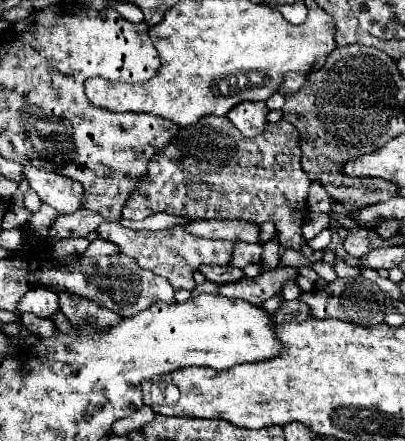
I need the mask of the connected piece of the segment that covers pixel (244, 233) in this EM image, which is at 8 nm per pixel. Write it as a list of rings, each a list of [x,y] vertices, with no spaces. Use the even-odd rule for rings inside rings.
[[[194,220],[186,230],[202,238],[222,238],[230,242],[242,240],[260,244],[260,226],[246,220]]]

